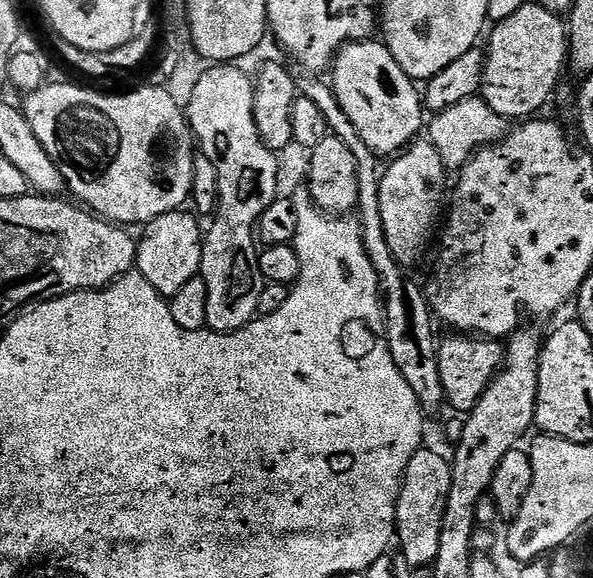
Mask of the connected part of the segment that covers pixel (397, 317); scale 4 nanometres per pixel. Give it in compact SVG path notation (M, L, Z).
M307 73L298 80L299 94L302 98L313 101L325 121L329 125L331 134L345 141L349 145L349 153L353 153L353 161L357 161L357 185L359 186L359 205L357 215L359 228L363 234L363 244L369 253L369 261L373 261L373 269L377 273L383 296L383 316L387 322L387 344L389 353L393 353L393 365L401 369L401 377L409 381L409 389L417 396L417 401L423 406L424 412L444 410L445 389L441 385L441 369L439 368L439 353L431 305L427 301L424 288L418 287L410 279L408 272L393 257L393 249L389 249L389 241L385 238L385 225L381 225L381 197L379 186L383 180L381 159L361 141L361 133L353 129L353 121L349 121L345 109L341 109L341 101L337 101L335 90L330 82L321 80L314 74Z

